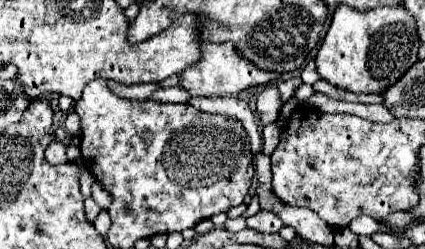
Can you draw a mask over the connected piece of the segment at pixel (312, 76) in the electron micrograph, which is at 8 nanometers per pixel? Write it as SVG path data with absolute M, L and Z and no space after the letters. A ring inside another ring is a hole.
M310 61L310 63L302 69L302 81L308 83L308 85L314 85L318 79L320 79L320 75L318 75L318 71L316 71L316 63Z

